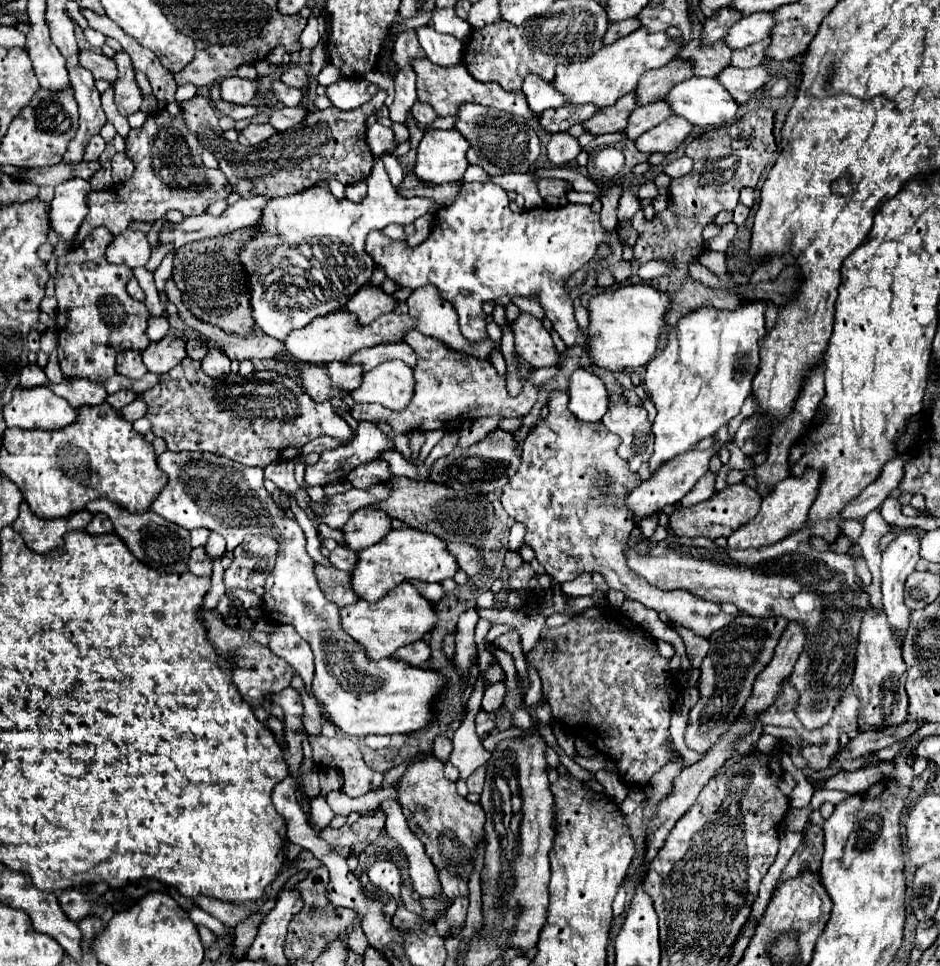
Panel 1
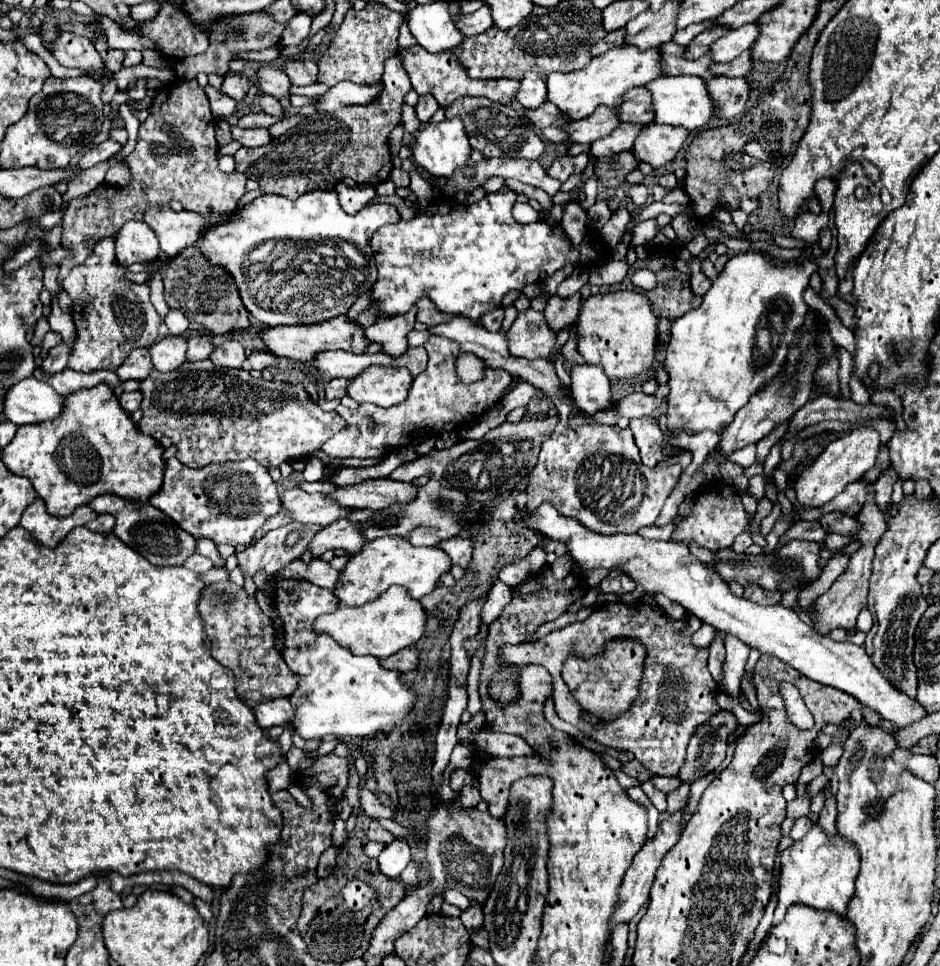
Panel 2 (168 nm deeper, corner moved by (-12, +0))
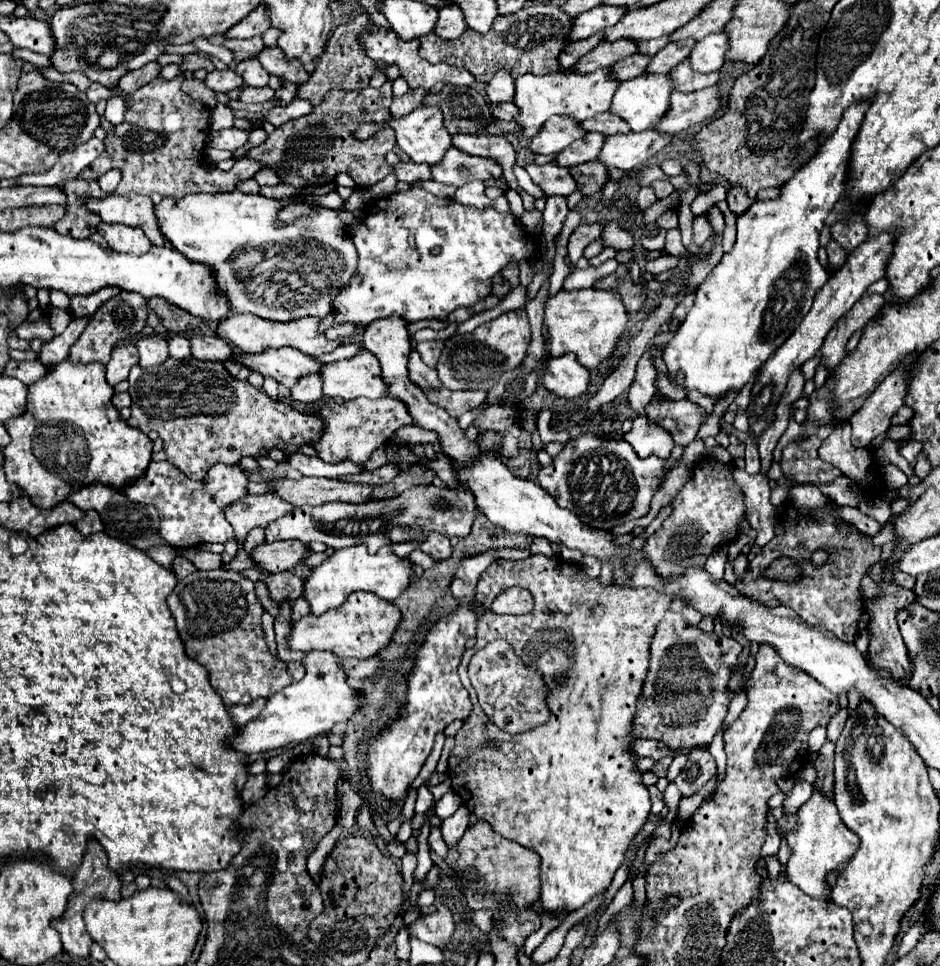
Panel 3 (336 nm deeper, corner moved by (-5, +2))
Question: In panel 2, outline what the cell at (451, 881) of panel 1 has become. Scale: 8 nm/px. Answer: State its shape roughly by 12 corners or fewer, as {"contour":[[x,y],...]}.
{"contour":[[471,900],[463,910],[461,922],[467,930],[479,930],[483,926],[483,906]]}

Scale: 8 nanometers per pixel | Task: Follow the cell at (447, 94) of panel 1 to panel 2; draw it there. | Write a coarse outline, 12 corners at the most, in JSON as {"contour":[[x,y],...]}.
{"contour":[[401,50],[419,96],[443,110],[461,96],[513,104],[519,82],[473,80],[453,52]]}

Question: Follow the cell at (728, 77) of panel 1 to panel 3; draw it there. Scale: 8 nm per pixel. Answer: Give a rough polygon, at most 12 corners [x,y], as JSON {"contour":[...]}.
{"contour":[[716,86],[674,90],[654,130],[674,136],[718,112]]}

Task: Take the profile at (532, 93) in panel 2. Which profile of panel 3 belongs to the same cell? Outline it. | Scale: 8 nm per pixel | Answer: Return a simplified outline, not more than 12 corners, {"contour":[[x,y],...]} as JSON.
{"contour":[[504,70],[486,84],[494,104],[512,102],[514,80]]}

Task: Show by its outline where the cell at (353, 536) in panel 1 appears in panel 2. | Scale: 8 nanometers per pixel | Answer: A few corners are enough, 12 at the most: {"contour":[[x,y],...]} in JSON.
{"contour":[[341,518],[317,532],[313,556],[343,548],[357,554],[367,544],[359,526]]}

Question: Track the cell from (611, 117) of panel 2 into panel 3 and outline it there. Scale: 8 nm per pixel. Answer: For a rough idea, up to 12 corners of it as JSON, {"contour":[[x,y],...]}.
{"contour":[[552,116],[530,140],[534,154],[558,154],[586,132],[568,116]]}

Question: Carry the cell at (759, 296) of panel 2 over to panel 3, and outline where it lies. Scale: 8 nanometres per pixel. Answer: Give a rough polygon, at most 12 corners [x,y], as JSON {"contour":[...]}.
{"contour":[[868,100],[738,216],[664,350],[712,400],[740,390],[828,280]]}

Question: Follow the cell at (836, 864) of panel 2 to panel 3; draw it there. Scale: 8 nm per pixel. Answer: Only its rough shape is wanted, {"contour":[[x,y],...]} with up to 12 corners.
{"contour":[[814,788],[786,834],[788,880],[830,894],[826,876],[856,854],[832,796]]}

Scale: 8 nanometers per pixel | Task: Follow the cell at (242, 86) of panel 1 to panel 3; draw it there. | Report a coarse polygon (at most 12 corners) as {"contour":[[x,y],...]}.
{"contour":[[214,70],[204,84],[214,92],[242,86],[234,70]]}

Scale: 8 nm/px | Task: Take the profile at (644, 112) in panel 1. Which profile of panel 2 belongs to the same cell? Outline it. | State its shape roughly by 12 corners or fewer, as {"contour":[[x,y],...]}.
{"contour":[[623,122],[607,138],[593,142],[589,152],[599,156],[631,150],[639,130]]}

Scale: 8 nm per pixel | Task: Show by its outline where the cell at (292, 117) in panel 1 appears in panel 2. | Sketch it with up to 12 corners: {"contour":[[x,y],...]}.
{"contour":[[273,96],[259,100],[265,114],[281,120],[285,108]]}

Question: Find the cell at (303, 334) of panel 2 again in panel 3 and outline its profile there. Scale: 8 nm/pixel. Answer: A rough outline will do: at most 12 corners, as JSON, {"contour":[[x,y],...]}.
{"contour":[[232,314],[216,336],[248,354],[290,346],[308,356],[340,340],[318,334],[320,320],[272,322]]}

